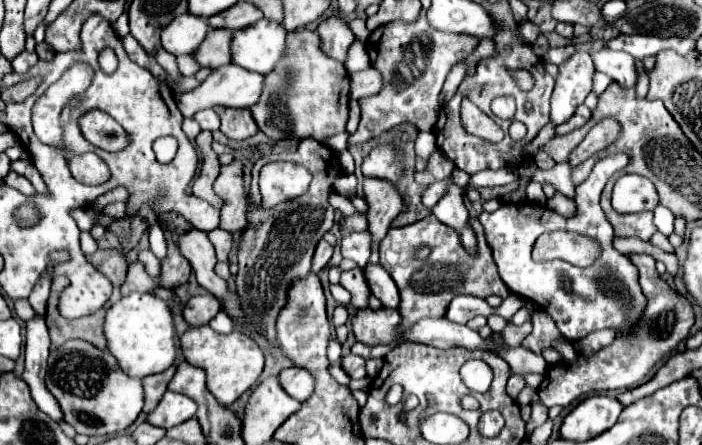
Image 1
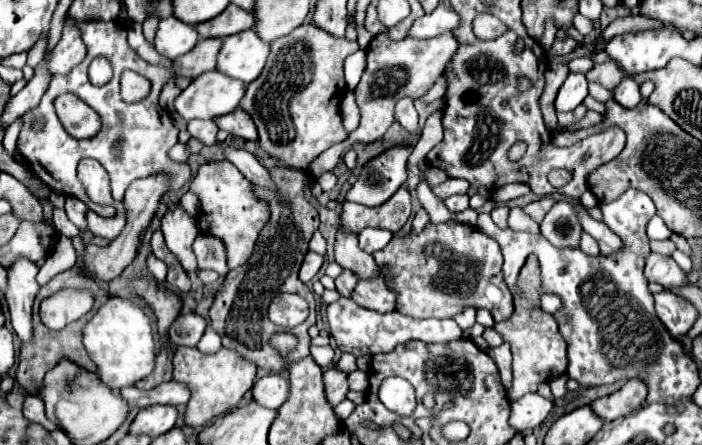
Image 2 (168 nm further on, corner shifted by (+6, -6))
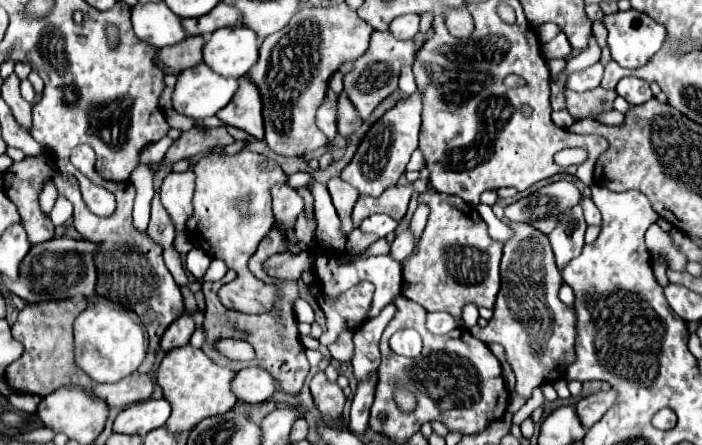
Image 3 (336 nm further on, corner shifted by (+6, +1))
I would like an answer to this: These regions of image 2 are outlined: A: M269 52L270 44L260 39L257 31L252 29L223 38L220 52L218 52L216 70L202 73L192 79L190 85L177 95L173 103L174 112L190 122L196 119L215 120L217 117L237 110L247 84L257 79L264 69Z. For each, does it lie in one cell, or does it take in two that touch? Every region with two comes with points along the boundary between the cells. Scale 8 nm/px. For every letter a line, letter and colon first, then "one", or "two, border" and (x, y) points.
A: two, border (216, 70), (231, 78), (238, 78), (246, 84)

